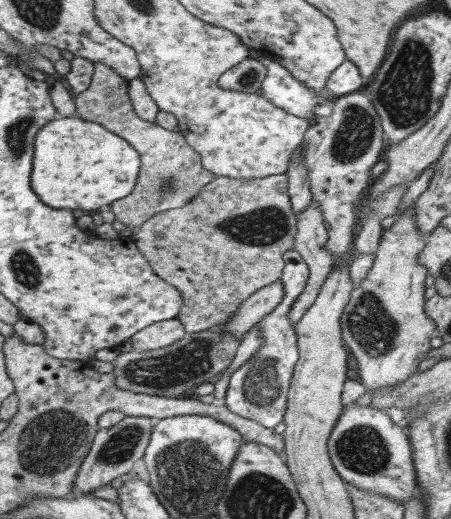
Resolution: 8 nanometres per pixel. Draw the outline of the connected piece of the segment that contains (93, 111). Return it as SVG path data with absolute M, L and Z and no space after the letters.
M103 62L94 64L96 68L91 87L75 99L76 114L126 138L142 155L142 173L135 193L113 205L113 211L119 215L118 220L131 230L137 230L153 216L191 203L206 185L214 181L216 175L203 165L202 155L190 144L189 136L169 131L156 122L145 121L135 113L126 77Z

